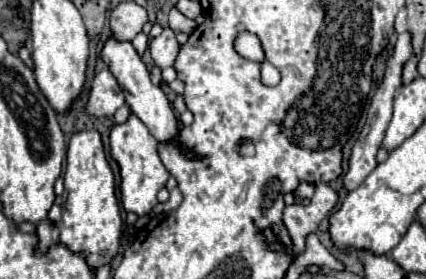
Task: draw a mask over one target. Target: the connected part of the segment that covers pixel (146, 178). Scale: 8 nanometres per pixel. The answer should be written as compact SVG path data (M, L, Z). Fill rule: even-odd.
M131 113L127 123L115 125L111 129L111 155L121 167L121 203L125 211L131 211L135 215L147 215L157 205L157 193L165 187L169 179L169 171L163 167L159 155L157 155L157 143L155 137L149 133L149 129L141 123L137 115Z

